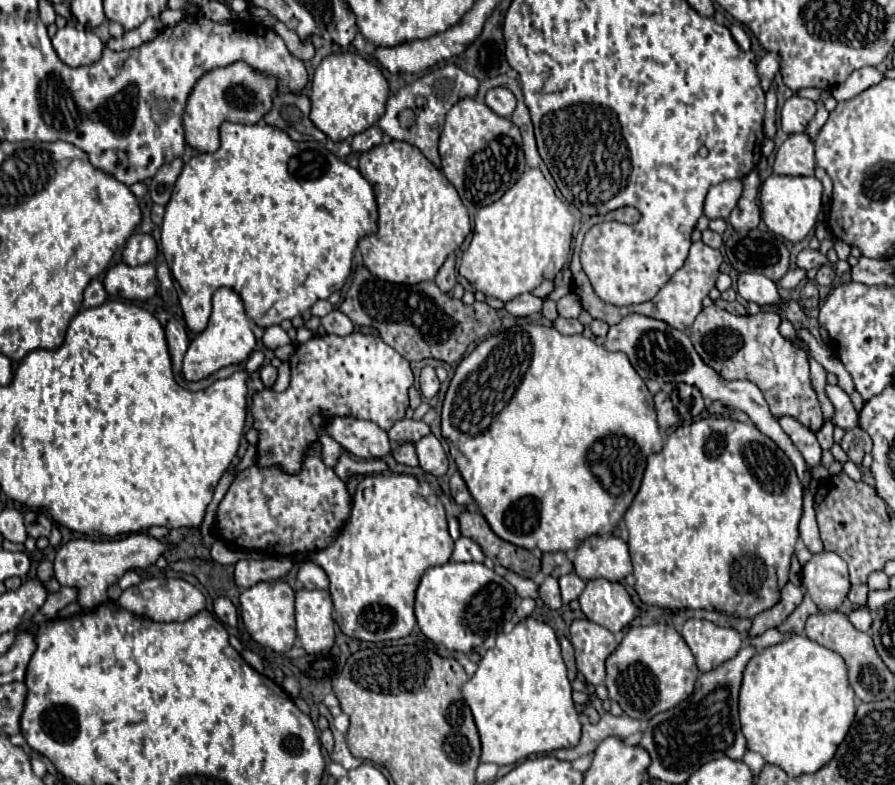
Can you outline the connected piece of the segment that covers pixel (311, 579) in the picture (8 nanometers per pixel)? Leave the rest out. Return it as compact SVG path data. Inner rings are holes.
M304 561L300 565L298 583L304 589L328 589L328 577L326 577L324 569L314 565L314 563L310 563L310 561Z

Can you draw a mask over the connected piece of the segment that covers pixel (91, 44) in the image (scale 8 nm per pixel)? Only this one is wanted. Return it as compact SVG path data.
M66 25L52 37L52 45L58 57L70 67L92 65L102 57L104 43L92 31L76 29L74 25Z

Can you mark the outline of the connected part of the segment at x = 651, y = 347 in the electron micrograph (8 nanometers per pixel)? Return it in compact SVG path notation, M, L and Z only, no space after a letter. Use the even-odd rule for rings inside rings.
M626 315L618 325L612 325L608 335L606 335L606 343L604 347L608 351L622 351L628 355L632 367L636 369L636 373L642 379L654 379L658 383L688 383L700 389L700 393L708 399L708 401L722 401L724 405L730 405L734 409L744 411L752 423L764 433L768 435L792 461L792 465L796 467L798 479L802 481L802 487L806 489L806 485L810 485L810 469L806 469L806 461L802 461L802 455L798 453L798 449L794 449L794 443L790 441L790 437L786 437L784 429L778 425L778 419L770 413L768 403L762 395L762 391L752 383L752 381L726 381L720 373L716 373L714 369L710 369L710 365L706 365L702 361L702 357L698 357L690 337L670 325L666 325L664 321L646 317L646 315Z

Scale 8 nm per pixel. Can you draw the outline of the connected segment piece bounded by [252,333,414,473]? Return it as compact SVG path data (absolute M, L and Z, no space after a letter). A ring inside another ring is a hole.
M352 333L346 337L338 335L322 335L312 337L306 343L300 343L290 357L291 381L290 387L284 393L276 393L272 389L264 389L254 395L252 401L252 415L254 415L254 427L260 433L258 439L258 465L282 465L288 473L300 471L300 461L304 457L304 449L318 441L316 429L310 425L310 417L314 413L322 413L326 419L332 417L358 417L368 419L380 425L382 429L390 429L396 421L400 421L408 407L408 387L414 381L412 369L408 361L396 353L392 347L388 347L380 337L376 335L362 335Z

